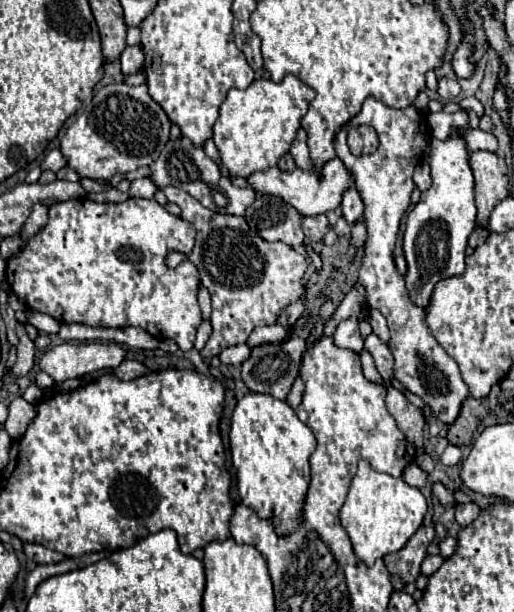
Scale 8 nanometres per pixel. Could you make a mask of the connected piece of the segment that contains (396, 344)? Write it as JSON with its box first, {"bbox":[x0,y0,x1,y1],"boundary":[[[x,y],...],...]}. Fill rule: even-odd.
{"bbox":[335,98,467,424],"boundary":[[[367,98],[359,116],[351,118],[335,136],[335,152],[341,162],[347,166],[361,198],[365,204],[365,222],[367,222],[367,248],[363,266],[359,270],[359,282],[367,290],[367,302],[371,308],[381,310],[387,318],[391,332],[391,352],[395,358],[395,378],[413,394],[417,394],[425,404],[431,406],[433,416],[451,424],[459,416],[461,404],[467,398],[467,386],[461,380],[459,366],[449,358],[449,354],[439,346],[429,328],[425,326],[421,308],[413,306],[407,300],[405,280],[397,274],[393,262],[393,248],[399,232],[403,214],[411,204],[411,192],[415,188],[413,170],[421,162],[431,140],[429,126],[425,118],[413,108],[395,110],[385,106],[375,98]],[[369,124],[379,136],[379,148],[373,156],[353,156],[347,148],[347,132],[353,126]]]}

